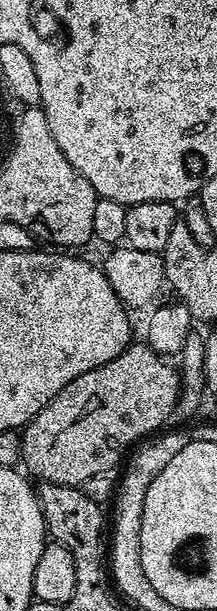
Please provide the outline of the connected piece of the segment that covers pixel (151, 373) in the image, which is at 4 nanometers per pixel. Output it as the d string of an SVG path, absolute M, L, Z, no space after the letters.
M136 341L127 347L122 353L118 353L118 357L106 361L106 365L98 365L98 369L90 369L86 373L74 377L74 381L70 381L70 385L66 385L66 389L62 389L62 393L58 393L53 397L51 401L48 402L47 405L45 405L23 428L20 449L22 452L23 466L28 466L29 472L27 471L27 474L29 476L37 475L37 480L46 483L53 483L54 485L80 487L86 481L90 481L90 477L98 477L99 475L107 475L115 472L115 467L117 466L117 470L117 468L121 466L122 460L129 454L130 448L133 445L147 440L153 433L159 432L161 428L165 426L163 423L166 422L172 414L177 414L177 403L180 402L181 395L180 372L175 366L173 366L173 364L171 367L168 363L171 362L169 362L165 356L159 355L154 349L148 346L147 342L140 341L139 343L139 341Z

